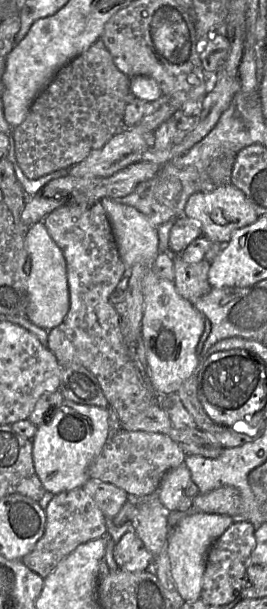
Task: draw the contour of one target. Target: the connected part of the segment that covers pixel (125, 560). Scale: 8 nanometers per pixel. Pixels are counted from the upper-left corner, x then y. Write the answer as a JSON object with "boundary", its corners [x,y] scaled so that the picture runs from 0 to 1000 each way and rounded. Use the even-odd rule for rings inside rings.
{"boundary":[[[502,872],[472,874],[427,895],[423,913],[442,934],[479,939],[573,934],[581,918]]]}

